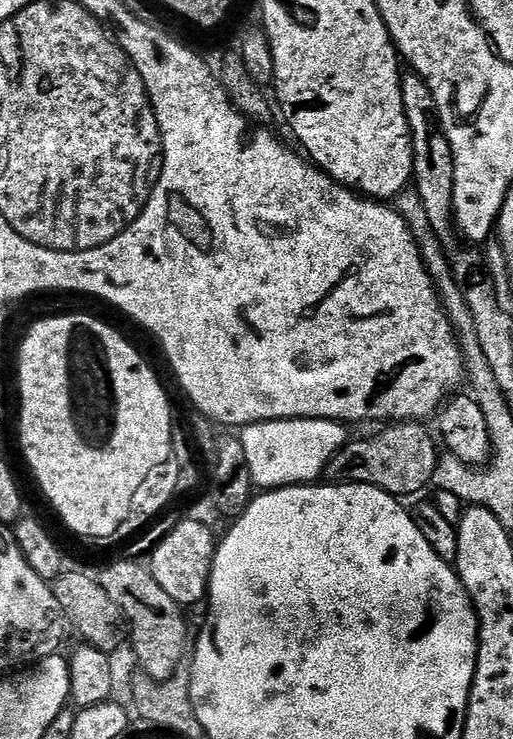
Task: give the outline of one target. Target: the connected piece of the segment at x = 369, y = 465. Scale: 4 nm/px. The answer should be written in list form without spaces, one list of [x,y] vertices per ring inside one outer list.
[[[396,422],[373,440],[349,443],[347,479],[354,484],[369,484],[386,490],[394,497],[416,496],[424,487],[428,488],[434,472],[441,462],[442,453],[436,445],[437,433],[428,429],[424,422]]]

